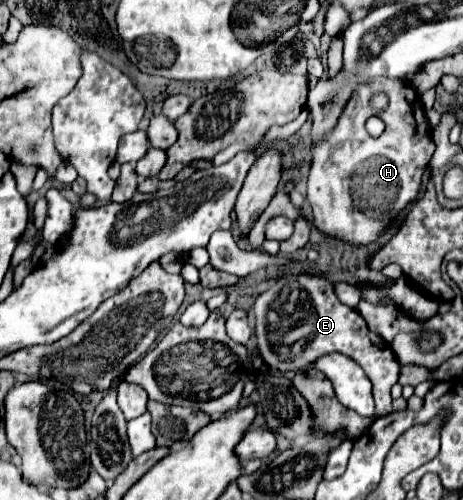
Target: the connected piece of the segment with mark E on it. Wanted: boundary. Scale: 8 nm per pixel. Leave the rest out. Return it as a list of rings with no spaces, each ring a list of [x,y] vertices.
[[[297,274],[293,278],[283,276],[271,282],[271,286],[255,300],[255,338],[263,360],[271,368],[283,372],[313,364],[319,356],[331,352],[341,352],[353,358],[373,382],[377,416],[387,416],[393,412],[391,386],[397,382],[399,374],[399,364],[393,350],[385,344],[385,340],[381,340],[381,336],[369,332],[357,310],[337,300],[331,282],[311,274]]]

